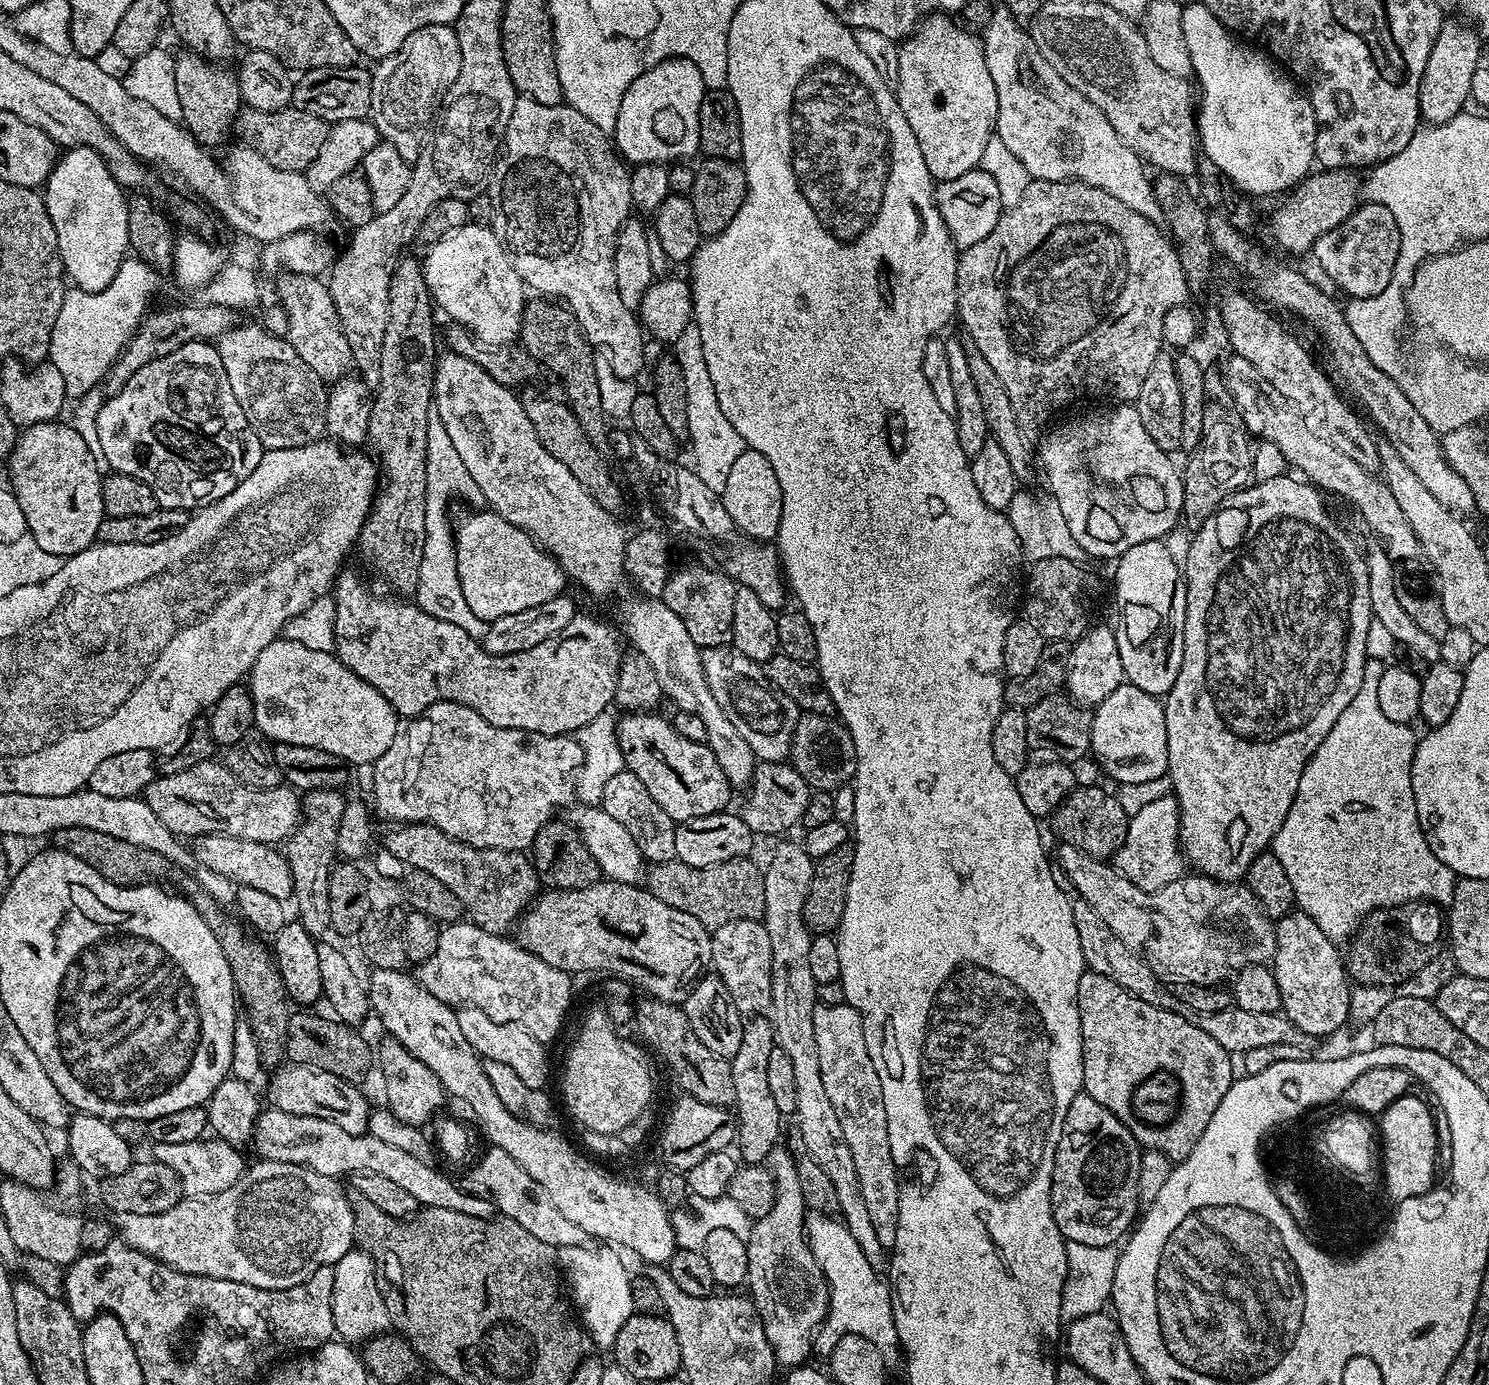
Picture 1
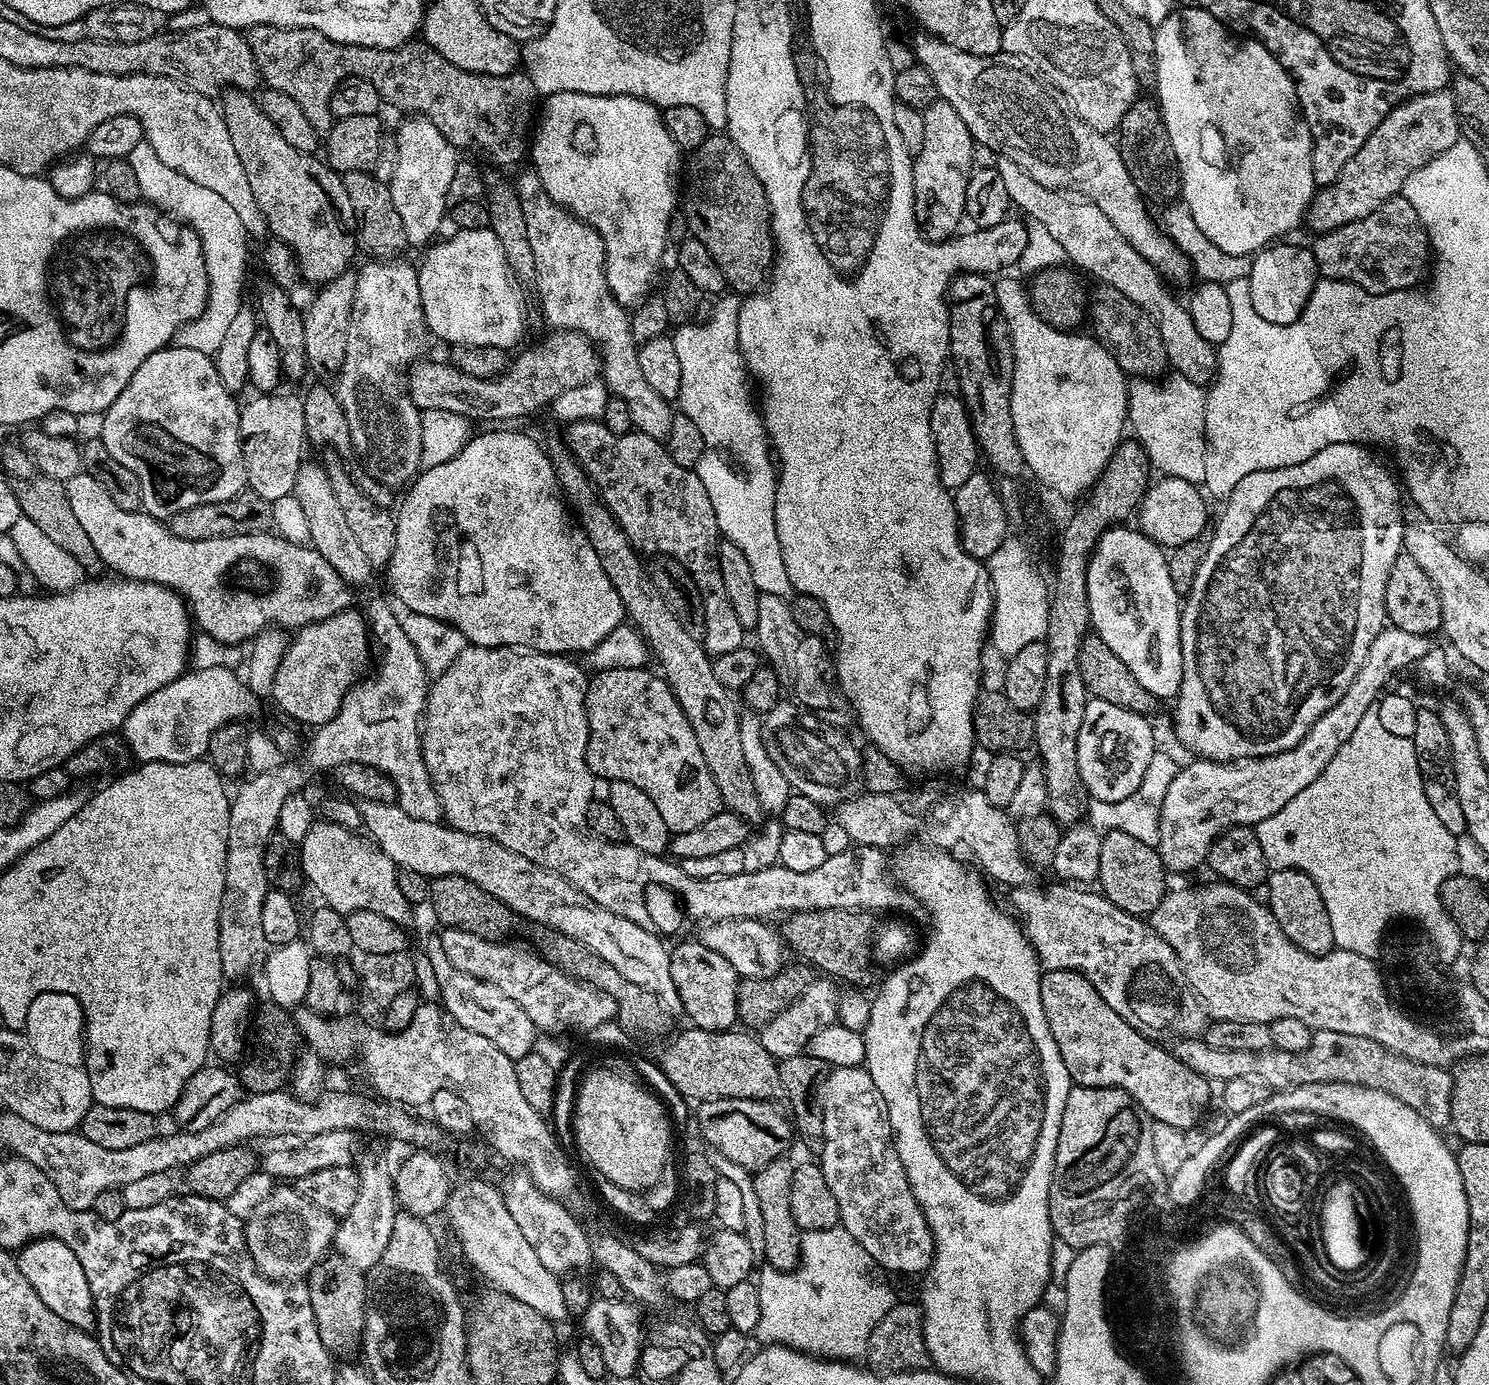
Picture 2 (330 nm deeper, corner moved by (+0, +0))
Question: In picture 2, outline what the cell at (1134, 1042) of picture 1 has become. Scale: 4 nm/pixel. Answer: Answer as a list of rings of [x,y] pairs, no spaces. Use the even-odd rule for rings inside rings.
[[[1047,970],[1040,977],[1040,993],[1042,994],[1042,1010],[1046,1014],[1046,1022],[1050,1026],[1050,1034],[1054,1034],[1054,1042],[1058,1042],[1058,1054],[1062,1054],[1062,1062],[1066,1062],[1066,1070],[1070,1074],[1073,1085],[1081,1088],[1121,1088],[1146,1110],[1146,1114],[1155,1122],[1166,1122],[1166,1126],[1192,1130],[1200,1120],[1200,1115],[1208,1108],[1208,1099],[1212,1096],[1213,1085],[1206,1077],[1200,1076],[1190,1066],[1183,1064],[1177,1056],[1172,1055],[1167,1047],[1155,1040],[1148,1040],[1134,1030],[1110,1006],[1106,1006],[1106,998],[1094,990],[1094,986],[1080,972],[1074,970]]]

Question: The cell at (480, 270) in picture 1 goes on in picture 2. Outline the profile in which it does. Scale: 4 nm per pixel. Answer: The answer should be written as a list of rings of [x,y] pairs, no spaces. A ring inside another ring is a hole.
[[[487,227],[482,230],[456,230],[453,231],[453,236],[449,240],[444,240],[433,243],[427,249],[428,252],[424,256],[424,261],[418,264],[418,271],[416,277],[418,278],[418,286],[420,287],[420,301],[424,307],[424,323],[427,331],[432,332],[440,340],[445,340],[448,346],[453,344],[468,344],[469,346],[494,346],[495,348],[503,348],[505,350],[512,350],[517,347],[516,343],[524,336],[524,292],[516,275],[510,270],[510,266],[506,262],[506,254],[502,254],[502,242],[498,242],[498,234],[494,234],[492,229]]]

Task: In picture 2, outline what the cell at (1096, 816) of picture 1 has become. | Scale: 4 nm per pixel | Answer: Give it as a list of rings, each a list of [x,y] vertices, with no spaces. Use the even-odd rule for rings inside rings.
[[[1122,830],[1103,833],[1102,854],[1098,865],[1099,891],[1114,906],[1126,910],[1132,916],[1147,917],[1162,902],[1169,891],[1169,873],[1166,871],[1159,851],[1146,842],[1138,842]]]

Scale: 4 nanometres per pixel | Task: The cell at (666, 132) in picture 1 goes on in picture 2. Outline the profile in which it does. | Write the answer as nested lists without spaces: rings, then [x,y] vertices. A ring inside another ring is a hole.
[[[553,92],[543,101],[542,112],[544,108],[544,117],[539,117],[538,127],[530,140],[530,160],[532,156],[531,167],[538,174],[546,194],[556,204],[560,204],[567,212],[577,216],[584,224],[590,225],[595,232],[602,238],[604,243],[604,273],[606,282],[614,294],[614,298],[624,308],[635,309],[644,303],[653,291],[652,283],[661,275],[660,259],[664,256],[664,248],[669,247],[667,238],[667,227],[671,221],[672,212],[678,208],[678,193],[682,188],[682,160],[680,156],[682,149],[670,138],[670,130],[666,130],[664,117],[661,109],[651,104],[649,100],[643,100],[641,96],[595,96],[594,94],[582,94],[581,92]]]

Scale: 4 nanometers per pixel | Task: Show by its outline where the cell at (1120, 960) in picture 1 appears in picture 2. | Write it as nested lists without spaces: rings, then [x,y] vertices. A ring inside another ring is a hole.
[[[1322,1030],[1321,1032],[1313,1031],[1312,1041],[1310,1046],[1304,1052],[1291,1052],[1290,1050],[1282,1050],[1281,1048],[1268,1047],[1266,1049],[1260,1049],[1257,1052],[1254,1050],[1232,1050],[1232,1049],[1216,1049],[1214,1046],[1210,1046],[1203,1038],[1189,1038],[1186,1040],[1177,1040],[1171,1045],[1170,1051],[1172,1055],[1177,1056],[1180,1061],[1186,1066],[1190,1066],[1190,1070],[1194,1070],[1200,1076],[1207,1078],[1209,1082],[1225,1082],[1230,1079],[1242,1078],[1246,1080],[1259,1081],[1264,1085],[1265,1089],[1275,1090],[1277,1092],[1285,1092],[1288,1088],[1297,1088],[1298,1086],[1306,1086],[1310,1082],[1322,1082],[1323,1084],[1357,1084],[1363,1088],[1373,1088],[1374,1090],[1382,1090],[1386,1094],[1390,1094],[1394,1098],[1398,1098],[1402,1102],[1406,1102],[1406,1106],[1410,1106],[1414,1111],[1419,1114],[1427,1122],[1427,1124],[1433,1126],[1441,1126],[1440,1124],[1447,1125],[1452,1119],[1452,1078],[1453,1073],[1445,1070],[1443,1067],[1434,1064],[1419,1064],[1413,1060],[1407,1060],[1404,1056],[1394,1054],[1390,1050],[1386,1050],[1386,1046],[1382,1046],[1378,1042],[1374,1042],[1370,1038],[1362,1038],[1358,1034],[1338,1034],[1338,1030]]]

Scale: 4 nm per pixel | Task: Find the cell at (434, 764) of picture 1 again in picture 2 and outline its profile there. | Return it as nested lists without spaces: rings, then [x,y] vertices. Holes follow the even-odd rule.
[[[524,650],[520,660],[458,660],[454,658],[452,665],[441,676],[435,677],[428,689],[428,701],[422,713],[422,731],[420,733],[420,745],[426,762],[426,770],[430,774],[430,782],[440,799],[440,811],[443,819],[451,827],[462,830],[466,834],[485,836],[496,840],[502,846],[506,846],[506,850],[514,850],[514,854],[522,854],[522,858],[530,858],[530,862],[538,862],[538,866],[566,878],[566,882],[570,882],[575,888],[582,890],[582,894],[594,898],[594,902],[598,902],[598,906],[606,906],[606,910],[614,910],[614,914],[622,914],[622,918],[632,916],[630,922],[640,920],[638,926],[644,928],[644,920],[650,920],[650,914],[646,911],[646,902],[644,901],[646,890],[651,884],[657,884],[663,888],[669,888],[671,884],[676,884],[676,876],[680,876],[680,866],[679,863],[664,856],[646,854],[626,842],[619,844],[606,842],[590,830],[590,826],[586,822],[586,810],[593,800],[594,777],[586,762],[588,715],[584,705],[584,699],[588,693],[589,677],[584,676],[585,669],[583,667],[580,669],[572,660],[575,659],[564,654],[528,650]]]

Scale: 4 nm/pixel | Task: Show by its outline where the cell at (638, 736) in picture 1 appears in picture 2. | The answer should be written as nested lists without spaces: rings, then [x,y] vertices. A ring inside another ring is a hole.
[[[647,667],[642,668],[611,668],[610,670],[602,670],[596,672],[589,679],[588,693],[584,699],[586,706],[586,714],[588,715],[588,741],[586,742],[586,762],[588,769],[592,771],[593,777],[599,778],[601,781],[611,782],[613,780],[621,780],[622,782],[630,782],[633,786],[638,786],[638,790],[642,790],[646,795],[654,801],[654,806],[662,813],[662,818],[666,822],[669,833],[675,834],[685,832],[686,830],[695,830],[697,826],[702,826],[702,822],[714,818],[714,814],[721,811],[722,801],[720,791],[714,782],[714,778],[710,774],[710,770],[706,766],[706,758],[702,758],[702,750],[698,750],[698,738],[694,738],[694,730],[690,726],[690,722],[686,718],[686,714],[682,710],[682,706],[678,702],[678,698],[672,693],[672,687],[668,685],[663,675],[648,672]]]

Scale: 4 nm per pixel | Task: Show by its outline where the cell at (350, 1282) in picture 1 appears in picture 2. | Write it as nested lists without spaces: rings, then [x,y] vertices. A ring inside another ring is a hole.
[[[361,1155],[355,1165],[358,1182],[358,1198],[354,1201],[354,1207],[350,1214],[346,1214],[337,1223],[336,1239],[334,1241],[335,1255],[346,1258],[354,1266],[361,1270],[373,1268],[382,1258],[386,1250],[386,1242],[390,1242],[390,1234],[394,1231],[394,1222],[398,1218],[398,1205],[396,1203],[396,1186],[391,1171],[387,1172],[382,1165],[370,1157]]]

